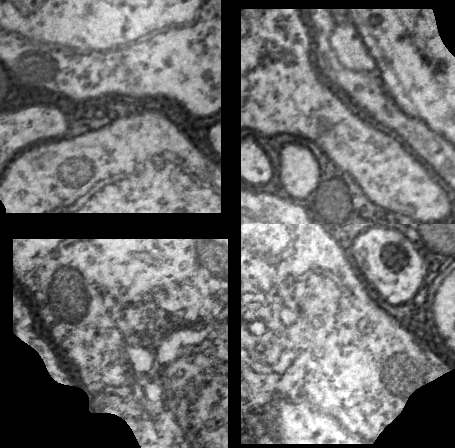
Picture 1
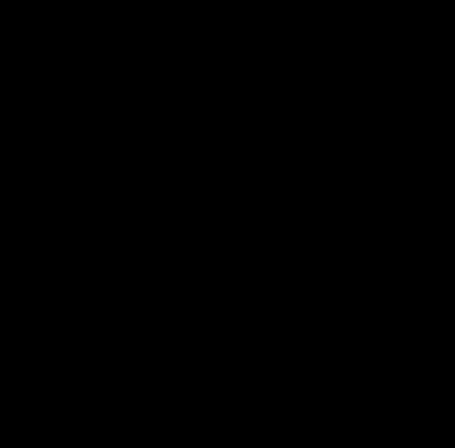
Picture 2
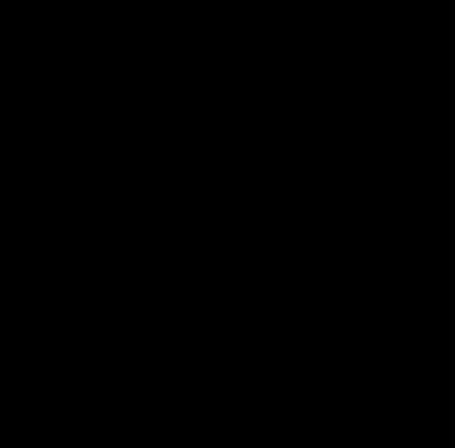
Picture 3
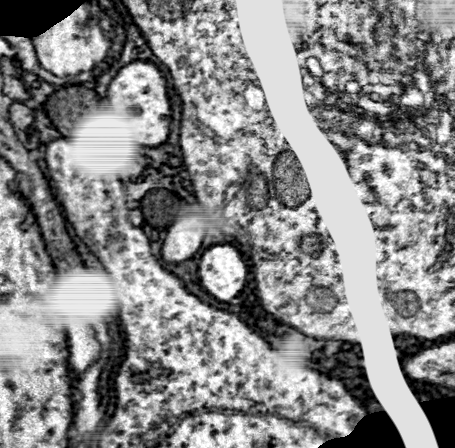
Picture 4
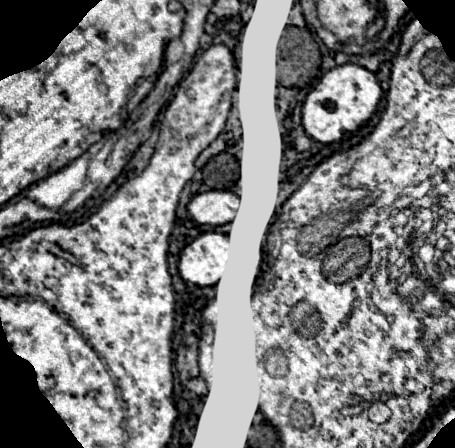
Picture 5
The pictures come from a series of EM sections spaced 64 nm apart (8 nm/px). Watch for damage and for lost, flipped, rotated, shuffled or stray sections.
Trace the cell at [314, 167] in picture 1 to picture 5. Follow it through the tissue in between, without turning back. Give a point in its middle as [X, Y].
[215, 208]

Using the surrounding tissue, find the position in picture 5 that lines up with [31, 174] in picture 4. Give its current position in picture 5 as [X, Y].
[184, 48]

